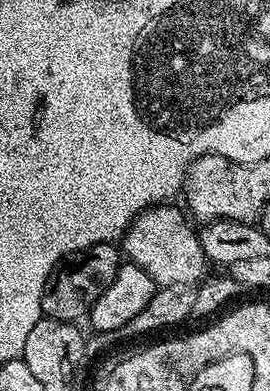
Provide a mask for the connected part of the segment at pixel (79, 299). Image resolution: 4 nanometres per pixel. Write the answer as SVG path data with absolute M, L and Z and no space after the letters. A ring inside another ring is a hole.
M113 242L93 244L89 248L68 254L47 277L41 296L44 315L62 322L78 323L79 318L86 319L90 315L93 304L101 296L101 292L105 292L105 288L113 284L120 265L121 250Z

